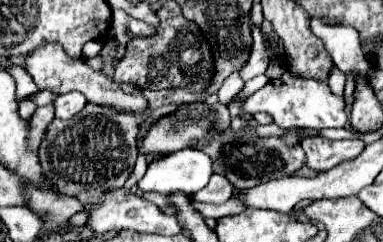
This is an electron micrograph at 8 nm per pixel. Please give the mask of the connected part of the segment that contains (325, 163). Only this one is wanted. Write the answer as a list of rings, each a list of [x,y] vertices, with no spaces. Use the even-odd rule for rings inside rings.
[[[308,137],[302,141],[302,149],[306,151],[306,165],[318,171],[328,171],[342,161],[350,161],[364,151],[366,143],[360,139],[342,139],[332,141],[324,137]]]

